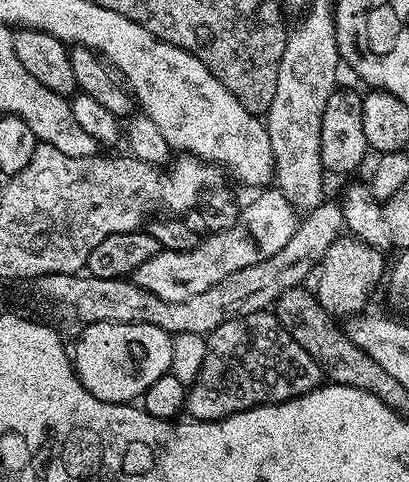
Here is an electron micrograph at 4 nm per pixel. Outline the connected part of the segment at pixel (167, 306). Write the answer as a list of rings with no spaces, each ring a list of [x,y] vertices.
[[[324,199],[317,208],[310,210],[310,213],[300,220],[293,239],[289,239],[289,243],[285,243],[285,247],[281,247],[281,251],[277,251],[277,255],[269,255],[269,259],[265,259],[261,263],[253,263],[249,267],[242,267],[241,270],[226,275],[225,279],[213,284],[213,287],[202,292],[201,295],[190,296],[189,299],[180,302],[166,302],[165,299],[158,298],[157,295],[142,289],[141,286],[135,285],[129,279],[120,279],[118,277],[101,279],[100,277],[80,275],[79,273],[41,275],[30,282],[29,288],[41,300],[48,301],[51,304],[52,315],[60,317],[63,321],[79,320],[79,323],[83,325],[92,325],[102,321],[125,323],[126,325],[152,325],[153,327],[161,327],[161,331],[172,335],[176,333],[201,333],[206,335],[212,333],[217,327],[221,327],[221,323],[225,323],[229,319],[237,319],[250,313],[262,313],[270,310],[286,289],[302,286],[306,282],[303,280],[311,272],[312,274],[316,272],[317,266],[326,252],[329,251],[329,247],[333,246],[336,240],[342,238],[344,233],[342,204],[338,200]]]

